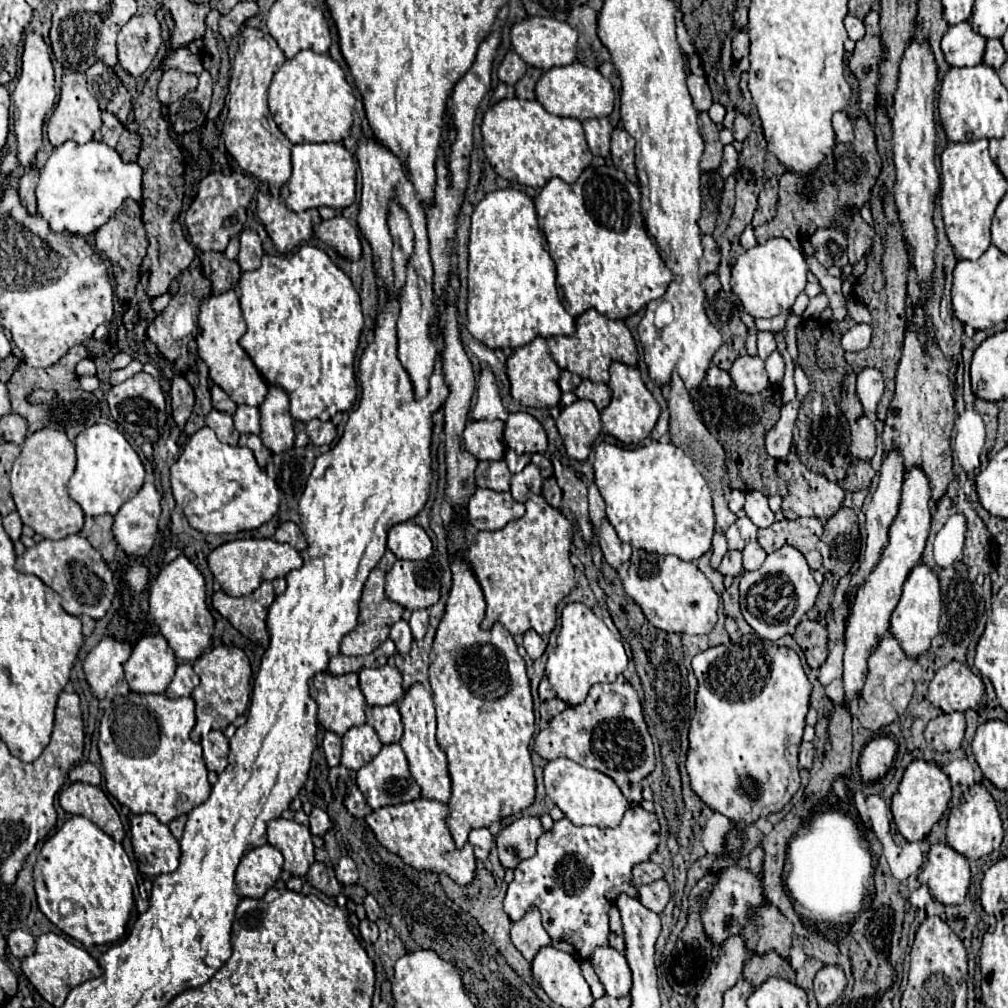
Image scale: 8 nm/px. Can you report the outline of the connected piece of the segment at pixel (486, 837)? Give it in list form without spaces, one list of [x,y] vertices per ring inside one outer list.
[[[478,828],[478,830],[472,830],[470,832],[470,838],[468,842],[472,844],[474,848],[474,856],[480,860],[480,858],[486,858],[494,846],[494,838],[492,834],[488,832],[488,828]]]

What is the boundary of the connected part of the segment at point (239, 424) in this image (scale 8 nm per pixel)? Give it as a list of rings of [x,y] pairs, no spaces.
[[[238,406],[238,410],[234,412],[234,426],[240,434],[260,434],[260,414],[258,414],[258,408],[254,406]]]

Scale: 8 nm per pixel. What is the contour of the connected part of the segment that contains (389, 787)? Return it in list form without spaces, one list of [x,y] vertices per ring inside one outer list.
[[[388,744],[382,746],[382,750],[378,752],[376,758],[372,758],[368,764],[364,764],[358,770],[356,776],[356,784],[360,788],[360,792],[364,794],[366,802],[376,810],[382,806],[390,806],[390,804],[402,804],[402,802],[410,802],[420,798],[420,786],[416,784],[416,780],[412,778],[410,770],[408,770],[408,760],[404,750],[398,744]]]

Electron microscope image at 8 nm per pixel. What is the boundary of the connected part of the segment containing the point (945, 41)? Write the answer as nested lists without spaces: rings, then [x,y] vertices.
[[[970,22],[950,26],[942,36],[942,52],[950,66],[976,66],[982,62],[986,38],[972,30]]]

